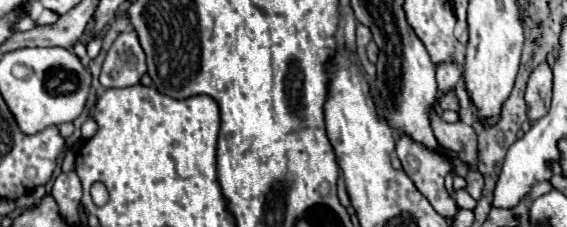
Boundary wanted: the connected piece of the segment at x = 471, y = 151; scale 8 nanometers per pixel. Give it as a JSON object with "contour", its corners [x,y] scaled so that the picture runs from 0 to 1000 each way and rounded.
{"contour":[[[762,480],[762,559],[772,612],[772,639],[801,665],[815,718],[829,736],[829,753],[843,744],[843,665],[840,665],[840,586],[829,551],[808,533],[801,551],[780,533]]]}

